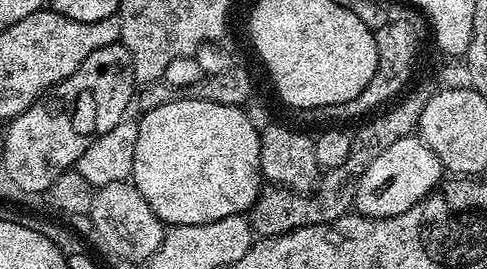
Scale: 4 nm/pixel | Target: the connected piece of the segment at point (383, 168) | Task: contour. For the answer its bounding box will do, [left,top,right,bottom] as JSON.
[353,135,443,218]

